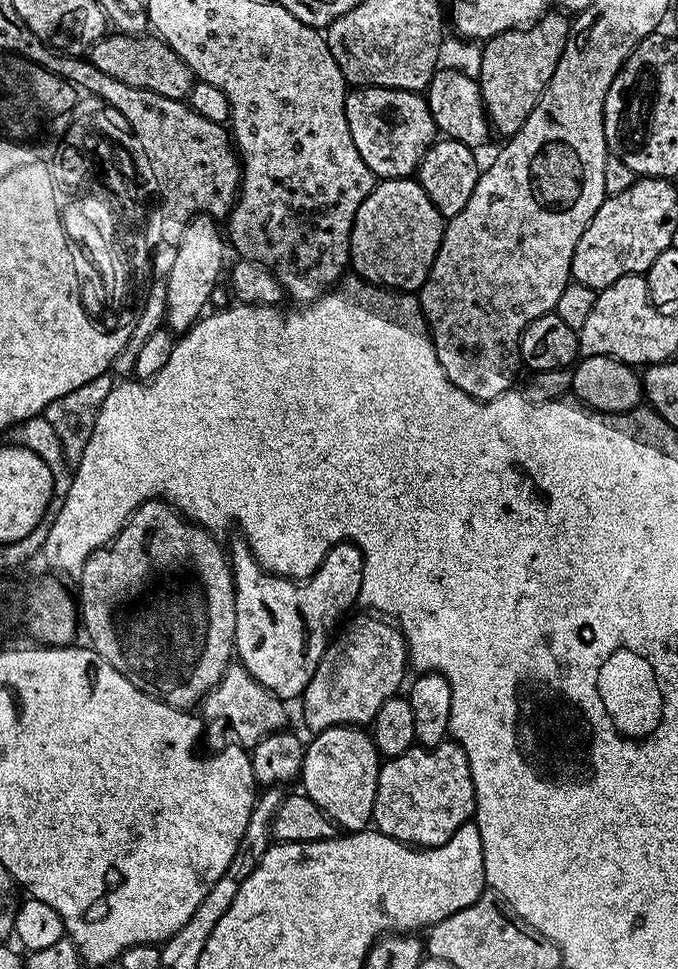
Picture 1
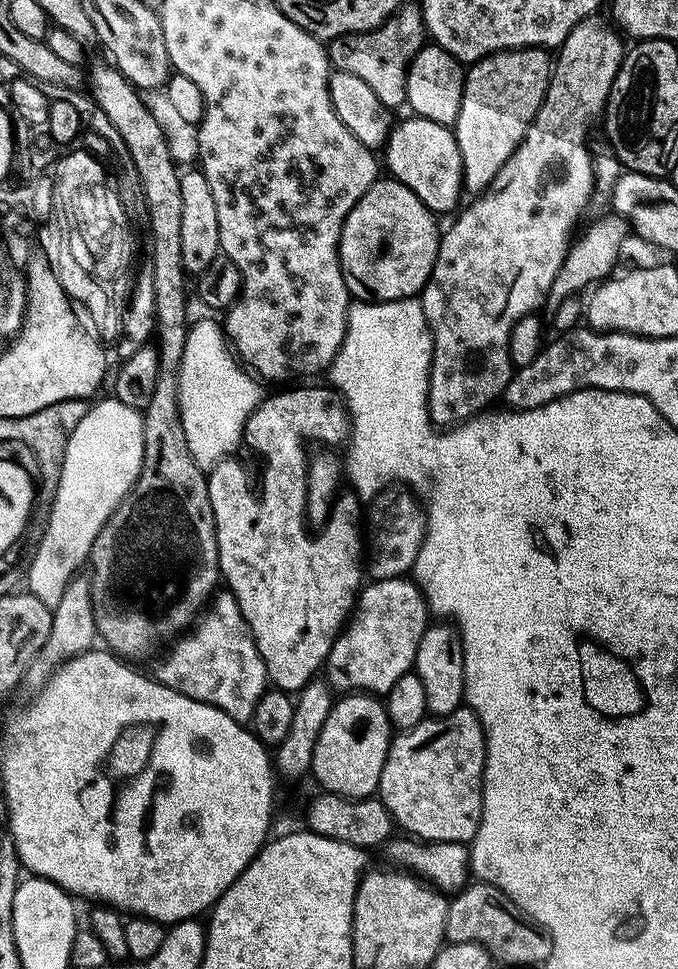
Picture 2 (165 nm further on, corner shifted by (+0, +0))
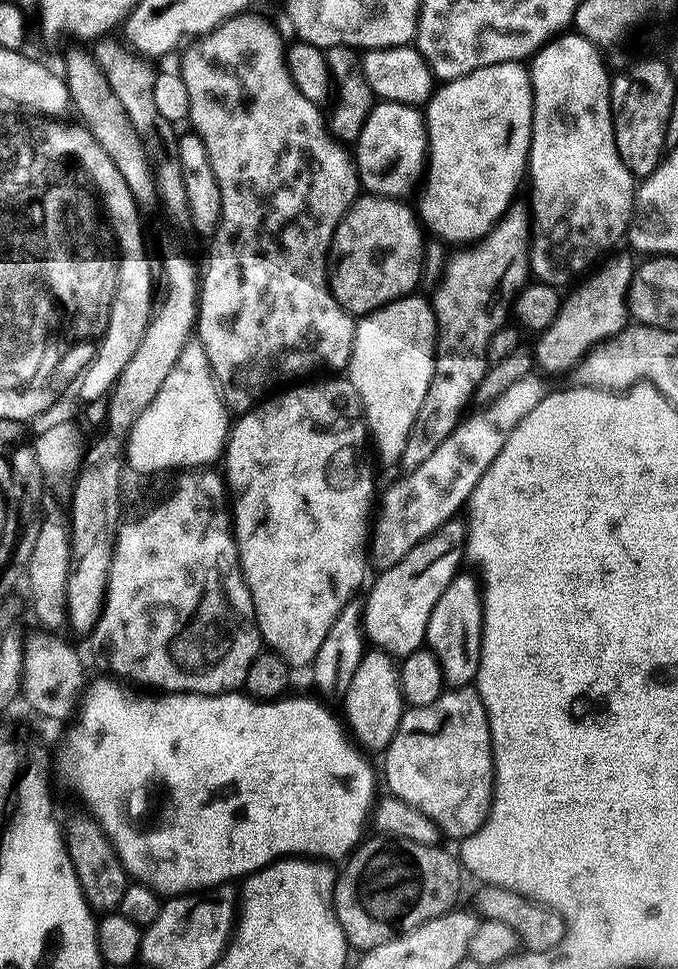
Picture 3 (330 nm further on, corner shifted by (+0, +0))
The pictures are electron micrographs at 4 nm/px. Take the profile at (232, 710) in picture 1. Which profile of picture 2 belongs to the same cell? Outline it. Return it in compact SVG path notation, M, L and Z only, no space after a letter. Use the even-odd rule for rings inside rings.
M227 590L217 591L191 631L181 635L176 642L168 656L157 662L154 679L192 700L213 704L218 710L230 714L230 718L247 725L254 714L254 706L258 706L258 698L262 698L270 681L234 594Z

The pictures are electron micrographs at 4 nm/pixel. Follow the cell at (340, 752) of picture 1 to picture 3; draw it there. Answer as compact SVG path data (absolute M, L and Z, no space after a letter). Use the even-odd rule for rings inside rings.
M365 651L362 662L358 662L358 670L354 670L354 678L350 678L350 686L342 698L343 704L345 716L343 719L346 721L346 728L351 739L369 753L383 753L394 738L398 730L398 722L404 717L406 711L404 696L400 693L400 673L397 661L386 652Z

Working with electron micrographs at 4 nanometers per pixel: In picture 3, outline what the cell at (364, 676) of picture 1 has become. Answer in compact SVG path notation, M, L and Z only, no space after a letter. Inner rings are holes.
M453 518L438 529L435 536L418 542L402 562L383 569L368 592L368 601L365 599L362 604L362 627L367 643L393 658L421 651L430 610L434 610L434 602L442 598L442 590L446 590L461 571L460 559L463 561L465 556L466 524L463 519Z

